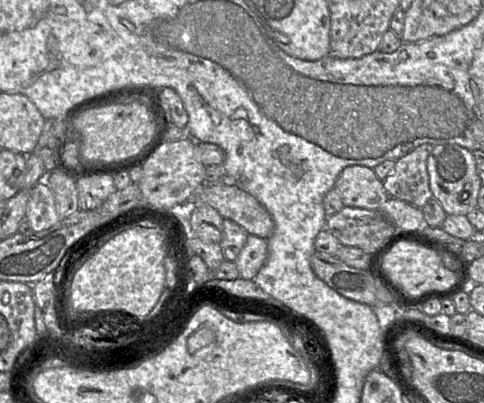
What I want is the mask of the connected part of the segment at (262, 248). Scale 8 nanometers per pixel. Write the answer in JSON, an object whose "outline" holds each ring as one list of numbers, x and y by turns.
{"outline":[[248,235,244,247,234,261,239,278,253,280,265,264,267,255,267,239]]}

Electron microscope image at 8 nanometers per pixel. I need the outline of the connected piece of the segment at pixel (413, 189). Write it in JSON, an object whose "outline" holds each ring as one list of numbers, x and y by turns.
{"outline":[[422,144,396,160,393,171,383,180,389,197,418,208,422,208,433,197,427,172,427,158,433,146]]}

